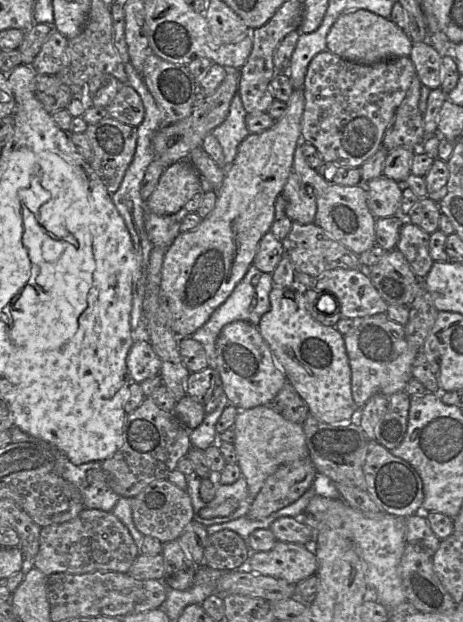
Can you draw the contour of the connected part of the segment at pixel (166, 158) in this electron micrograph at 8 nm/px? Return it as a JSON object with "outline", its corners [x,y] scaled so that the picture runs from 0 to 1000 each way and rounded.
{"outline":[[[488,109],[488,122],[467,146],[445,154],[434,169],[419,174],[406,188],[382,198],[352,203],[333,215],[328,222],[333,254],[343,257],[356,268],[391,257],[408,257],[413,243],[436,235],[443,219],[488,191],[497,166],[505,153],[514,150],[518,130],[518,119],[514,121],[518,111]]]}

